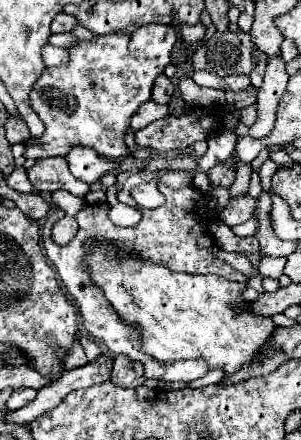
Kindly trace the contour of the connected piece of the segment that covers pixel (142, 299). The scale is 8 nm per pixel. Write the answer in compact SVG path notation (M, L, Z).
M93 243L85 263L91 279L105 291L115 311L143 331L143 351L157 361L205 359L209 369L221 369L223 377L239 369L273 357L281 349L265 349L277 325L273 319L253 315L243 299L245 285L221 279L217 275L187 275L169 271L163 265L139 259L115 259L115 247L109 243Z

